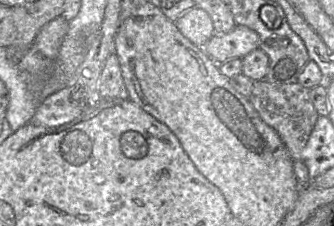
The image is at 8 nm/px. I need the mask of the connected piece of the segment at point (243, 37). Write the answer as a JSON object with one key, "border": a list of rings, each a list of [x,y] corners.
{"border":[[[236,25],[230,32],[225,34],[214,34],[204,45],[204,52],[217,64],[222,64],[230,59],[242,59],[248,53],[257,49],[259,46],[259,36],[252,29]]]}

